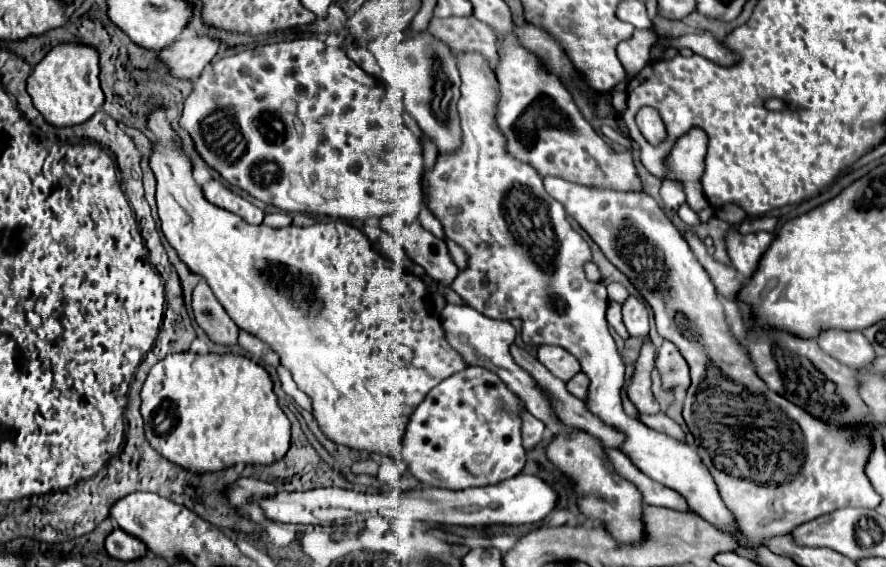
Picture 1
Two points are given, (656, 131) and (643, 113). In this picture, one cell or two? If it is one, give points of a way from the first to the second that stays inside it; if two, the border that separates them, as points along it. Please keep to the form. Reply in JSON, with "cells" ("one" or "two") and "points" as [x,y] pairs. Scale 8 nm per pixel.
{"cells":"one","points":[[646,124]]}

